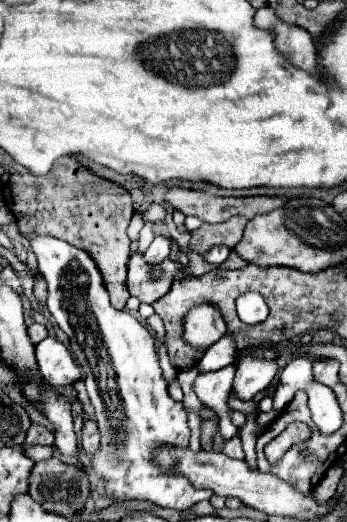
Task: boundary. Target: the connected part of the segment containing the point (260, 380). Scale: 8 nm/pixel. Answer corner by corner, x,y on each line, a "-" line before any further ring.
239,358
237,360
237,372
235,372
235,382
233,382
233,390
235,396
243,402
253,400
253,396
261,390
265,390
273,376
279,372
277,362
275,360
263,360
263,358

